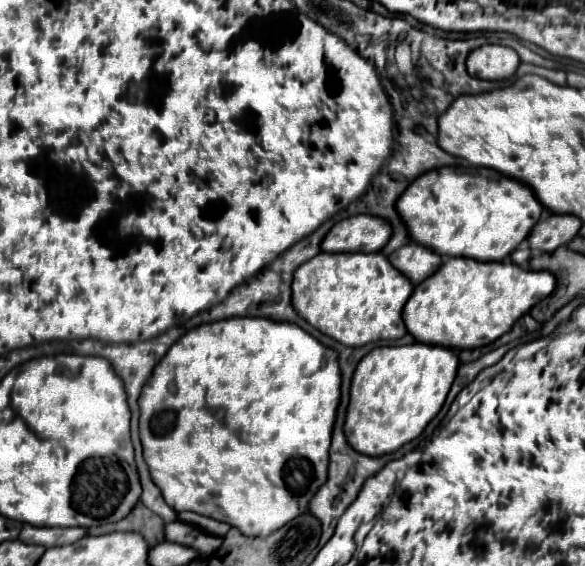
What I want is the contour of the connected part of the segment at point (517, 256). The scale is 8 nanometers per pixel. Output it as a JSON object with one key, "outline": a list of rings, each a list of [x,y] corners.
{"outline":[[[524,240],[515,250],[510,253],[510,261],[514,261],[516,265],[528,267],[528,259],[530,259],[530,249],[528,240]]]}

